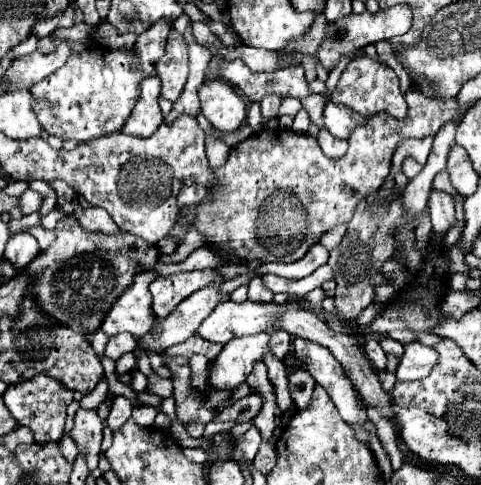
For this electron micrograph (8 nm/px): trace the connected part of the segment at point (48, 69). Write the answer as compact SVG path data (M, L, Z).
M60 41L56 45L56 51L52 53L30 53L24 57L16 57L12 65L8 67L2 81L8 81L16 87L28 87L36 81L42 81L44 77L52 75L56 69L64 65L64 61L70 57L72 49L68 41Z

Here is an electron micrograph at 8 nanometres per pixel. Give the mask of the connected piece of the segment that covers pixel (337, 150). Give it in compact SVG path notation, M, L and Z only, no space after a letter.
M322 129L316 139L318 139L318 145L322 147L322 151L324 151L326 157L342 157L346 153L346 149L348 149L346 141L332 137L326 129Z

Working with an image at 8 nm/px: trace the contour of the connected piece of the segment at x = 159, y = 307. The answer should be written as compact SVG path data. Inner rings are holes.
M190 271L190 273L178 273L174 277L158 277L150 283L150 293L152 293L152 309L158 317L166 317L172 313L174 305L190 297L196 289L212 283L212 281L222 281L222 277L212 271Z

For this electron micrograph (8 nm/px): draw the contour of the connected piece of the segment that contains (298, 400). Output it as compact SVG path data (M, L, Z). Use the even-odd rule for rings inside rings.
M298 369L294 373L290 373L288 377L288 387L290 387L290 395L294 399L294 403L298 407L308 405L310 395L312 395L312 387L314 387L314 379L312 375L308 375L304 369Z

